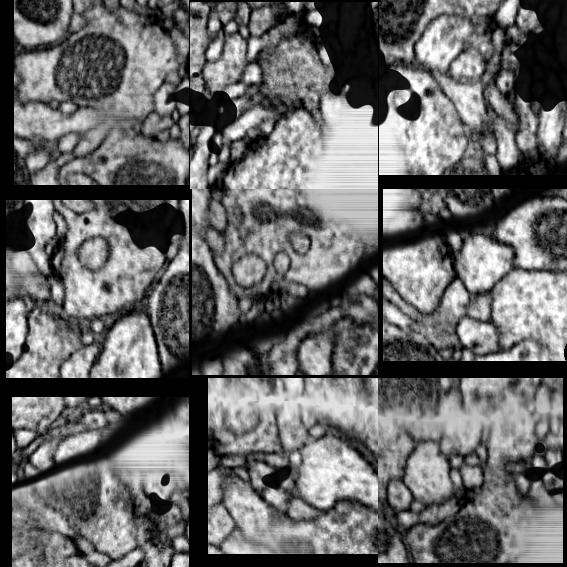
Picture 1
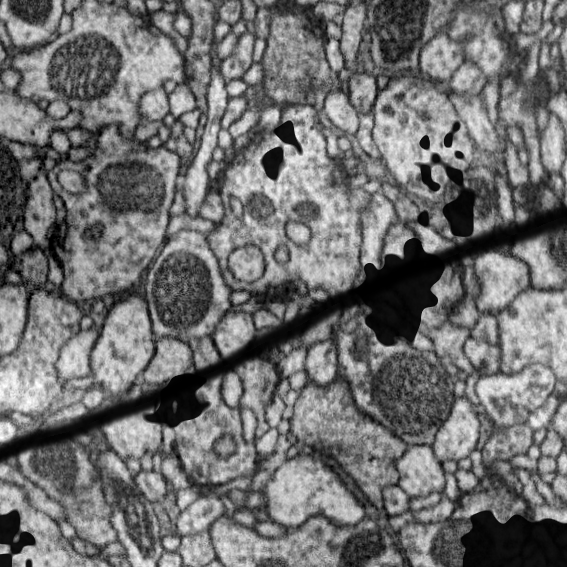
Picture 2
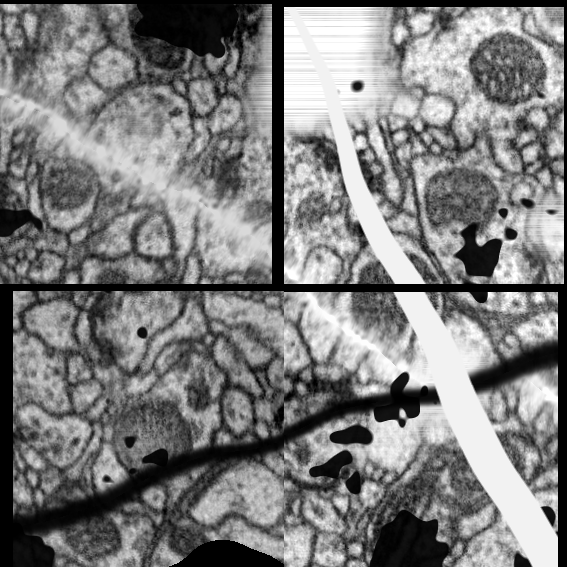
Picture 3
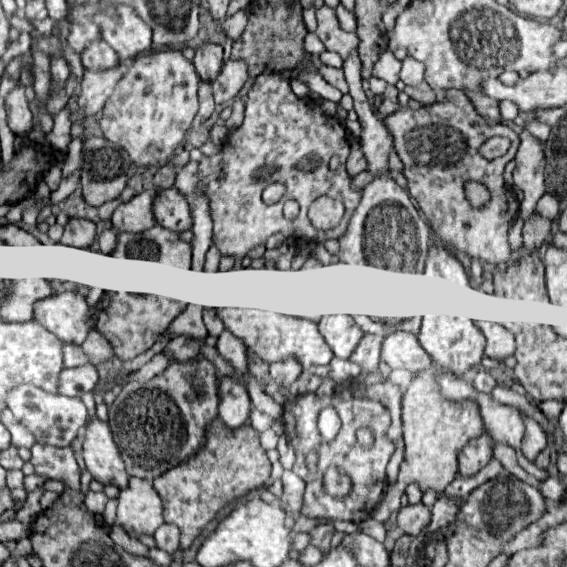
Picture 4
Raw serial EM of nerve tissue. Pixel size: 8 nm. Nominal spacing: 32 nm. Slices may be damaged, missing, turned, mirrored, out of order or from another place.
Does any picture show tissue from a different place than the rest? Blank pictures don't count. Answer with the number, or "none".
none

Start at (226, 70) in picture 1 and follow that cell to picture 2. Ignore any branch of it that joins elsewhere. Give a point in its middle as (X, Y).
(233, 68)

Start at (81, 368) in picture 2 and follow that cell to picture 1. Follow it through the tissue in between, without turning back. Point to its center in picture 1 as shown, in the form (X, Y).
(75, 372)

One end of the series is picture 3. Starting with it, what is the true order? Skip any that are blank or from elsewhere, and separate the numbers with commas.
3, 2, 4, 1

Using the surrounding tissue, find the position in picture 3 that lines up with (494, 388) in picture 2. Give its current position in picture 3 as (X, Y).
(74, 429)

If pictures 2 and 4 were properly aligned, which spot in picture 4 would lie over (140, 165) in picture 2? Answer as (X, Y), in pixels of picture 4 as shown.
(429, 127)

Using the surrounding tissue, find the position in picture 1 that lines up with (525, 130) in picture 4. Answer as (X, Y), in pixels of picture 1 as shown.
(50, 164)

